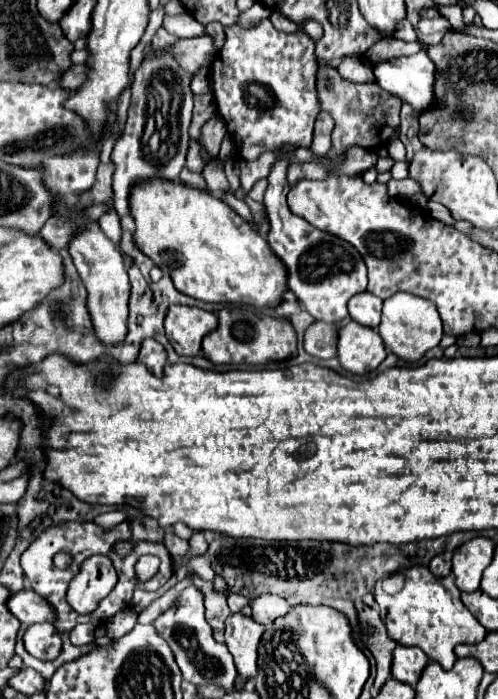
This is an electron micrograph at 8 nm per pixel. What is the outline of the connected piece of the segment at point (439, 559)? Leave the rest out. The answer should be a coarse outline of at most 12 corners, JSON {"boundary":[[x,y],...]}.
{"boundary":[[442,552],[430,560],[434,576],[452,572],[452,552]]}

